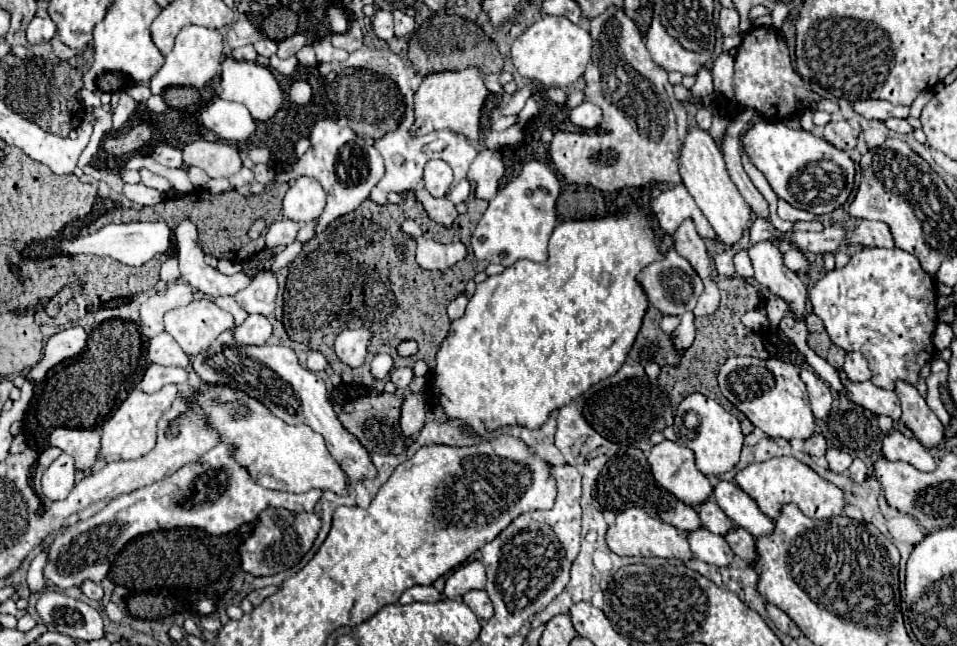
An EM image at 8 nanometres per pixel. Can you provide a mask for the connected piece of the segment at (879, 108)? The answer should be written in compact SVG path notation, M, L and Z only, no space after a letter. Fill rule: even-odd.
M867 99L867 101L855 101L853 103L853 109L855 109L855 113L863 115L865 119L885 121L889 117L907 119L911 107L907 107L907 105L891 105L889 101L873 101L873 99Z

